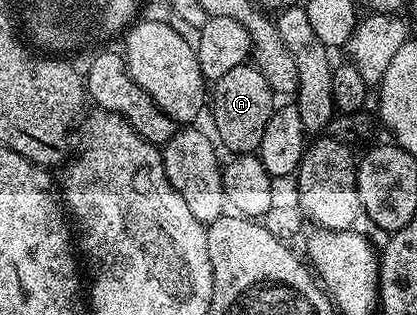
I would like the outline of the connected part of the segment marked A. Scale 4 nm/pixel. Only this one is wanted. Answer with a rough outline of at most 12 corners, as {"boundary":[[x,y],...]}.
{"boundary":[[241,63],[214,81],[209,116],[231,154],[251,154],[277,97]]}

